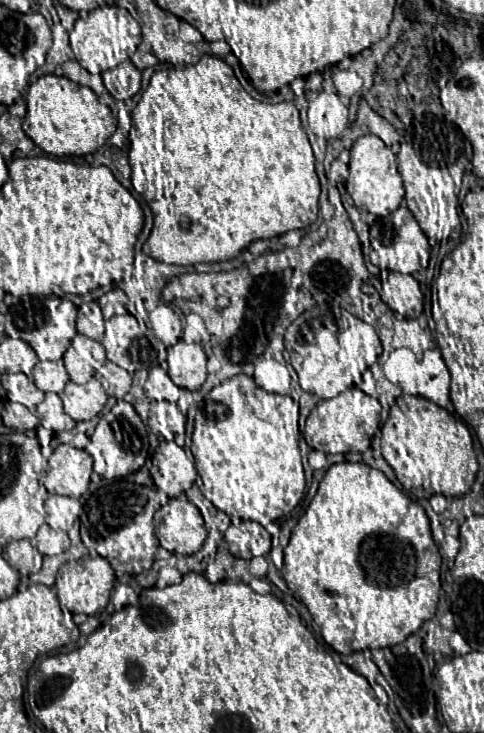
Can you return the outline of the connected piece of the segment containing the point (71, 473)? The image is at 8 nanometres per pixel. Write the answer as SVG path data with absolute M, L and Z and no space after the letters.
M60 444L48 462L50 468L44 486L50 494L80 498L88 490L92 476L92 458L88 452L72 444Z

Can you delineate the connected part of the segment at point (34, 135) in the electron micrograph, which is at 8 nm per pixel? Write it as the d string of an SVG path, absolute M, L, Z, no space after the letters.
M40 76L26 96L26 118L22 128L26 136L52 156L84 156L94 154L116 131L116 118L108 106L100 104L98 96L88 88L74 84L66 76Z

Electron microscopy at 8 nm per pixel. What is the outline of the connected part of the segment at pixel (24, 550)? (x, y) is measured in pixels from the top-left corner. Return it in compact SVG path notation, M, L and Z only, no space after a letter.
M16 540L10 542L6 546L6 554L8 554L8 562L22 574L22 576L30 576L32 572L38 572L40 568L40 554L38 550L28 542L28 540Z

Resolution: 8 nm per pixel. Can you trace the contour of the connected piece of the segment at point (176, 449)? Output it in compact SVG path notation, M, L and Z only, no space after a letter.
M156 435L157 448L150 458L150 474L156 488L168 498L176 498L195 483L198 473L190 449L178 446L172 440Z

